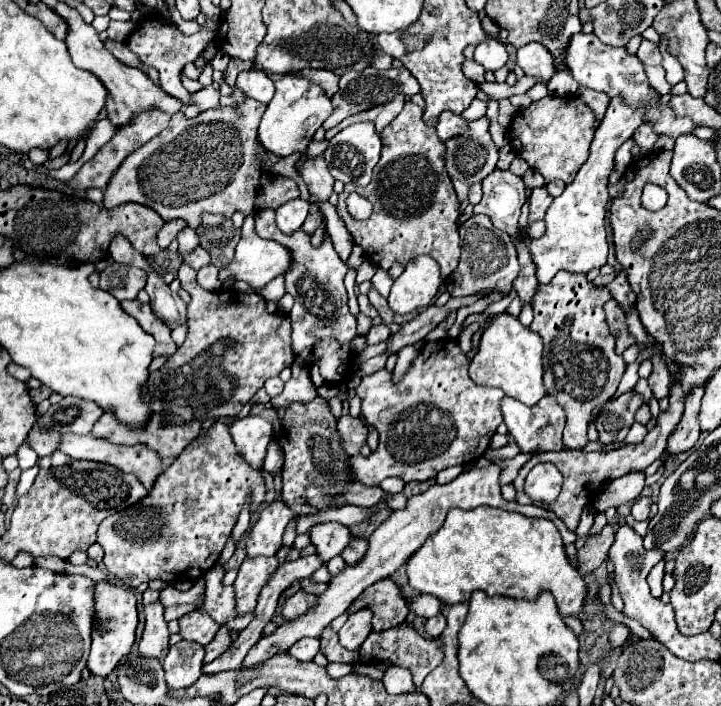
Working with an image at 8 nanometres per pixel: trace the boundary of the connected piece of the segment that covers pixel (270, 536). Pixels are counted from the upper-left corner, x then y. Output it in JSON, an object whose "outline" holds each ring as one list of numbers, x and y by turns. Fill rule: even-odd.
{"outline":[[281,498,269,502,261,512,257,522,253,524,251,532,247,534,247,554,249,556,275,556,281,548,281,538,287,524,297,518]]}

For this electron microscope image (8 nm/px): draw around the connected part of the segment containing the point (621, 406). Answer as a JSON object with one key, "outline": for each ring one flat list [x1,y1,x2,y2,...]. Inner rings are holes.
{"outline":[[625,392,619,398,615,398,597,418,599,442,609,444,615,440,623,440,641,404,643,404,643,398,641,394,635,394,635,392]]}

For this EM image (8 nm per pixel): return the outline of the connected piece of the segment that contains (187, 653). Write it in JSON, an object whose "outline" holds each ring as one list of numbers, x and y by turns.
{"outline":[[185,640,173,644,169,648,169,654,163,660,167,688,193,686,201,676,203,656,205,656,205,650,201,644,185,642]]}

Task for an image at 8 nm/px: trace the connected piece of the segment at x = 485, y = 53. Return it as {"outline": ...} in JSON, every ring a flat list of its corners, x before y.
{"outline":[[485,40,475,46,475,60,485,70,499,70,507,62,507,50,505,44,497,40]]}

